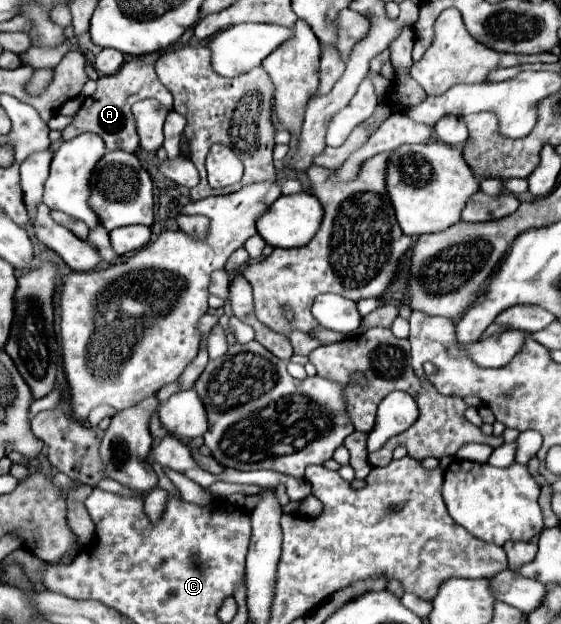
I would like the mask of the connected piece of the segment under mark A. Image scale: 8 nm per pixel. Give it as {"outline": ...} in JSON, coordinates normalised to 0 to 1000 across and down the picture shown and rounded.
{"outline":[[[296,77],[282,87],[257,87],[250,93],[239,93],[232,99],[225,99],[207,119],[200,122],[178,122],[175,125],[175,144],[150,160],[146,173],[139,176],[139,183],[132,186],[132,192],[111,208],[111,221],[125,224],[146,212],[171,212],[193,240],[228,240],[239,244],[246,237],[246,215],[242,208],[242,196],[239,196],[239,183],[235,183],[235,167],[246,160],[260,160],[260,157],[275,157],[282,160],[289,170],[296,170],[299,176],[307,176],[307,151],[285,135],[278,115],[275,115],[275,103],[278,96],[303,83],[307,77]]]}

